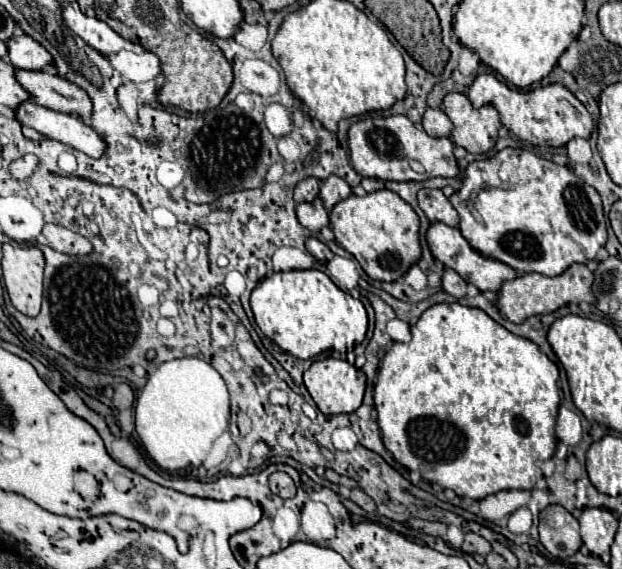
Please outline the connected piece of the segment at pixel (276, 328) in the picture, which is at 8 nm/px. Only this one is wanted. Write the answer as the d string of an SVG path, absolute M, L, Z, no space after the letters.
M320 270L274 272L264 278L250 296L258 328L288 354L308 360L324 350L346 354L366 336L368 316L364 304L340 290Z

